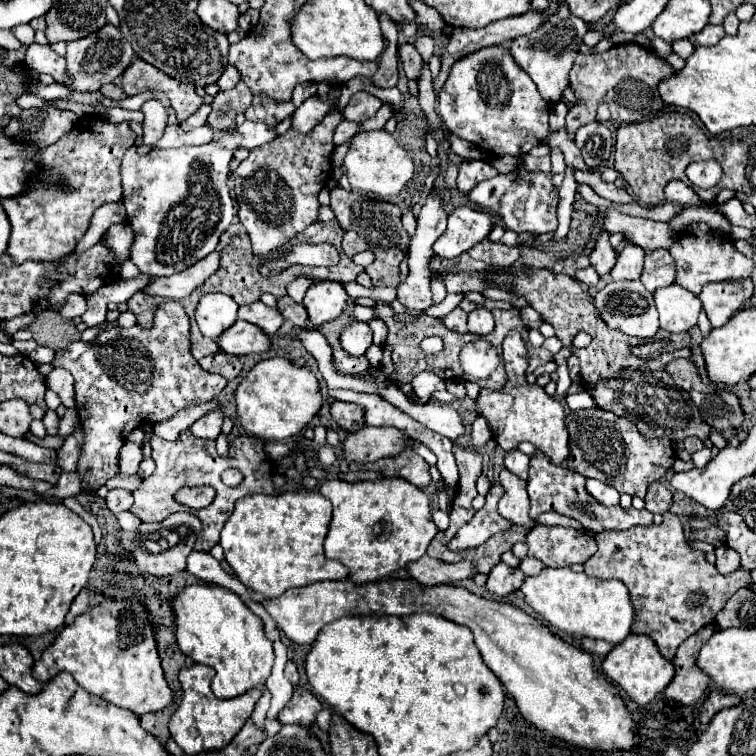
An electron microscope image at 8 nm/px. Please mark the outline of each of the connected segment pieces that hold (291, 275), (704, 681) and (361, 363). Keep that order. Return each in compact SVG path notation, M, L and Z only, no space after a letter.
M236 234L232 236L230 244L224 248L224 254L222 254L222 260L220 260L220 268L208 278L208 292L216 292L220 290L222 294L228 294L232 296L234 300L240 300L240 306L244 304L252 304L260 298L262 292L272 292L276 298L282 298L286 294L286 286L290 280L302 276L302 270L300 266L294 266L294 268L288 268L284 270L282 274L278 276L272 276L272 278L262 278L258 274L258 266L260 266L262 258L252 254L252 248L250 248L250 240L248 240L248 234Z
M712 624L704 626L700 632L696 632L696 636L690 636L688 640L684 640L684 644L680 644L672 660L676 666L676 674L668 684L668 688L664 690L668 698L682 702L686 706L692 706L706 692L710 676L696 668L696 656L714 632L716 630L712 628Z
M338 348L338 350L334 350L334 366L342 374L358 376L358 374L364 374L368 370L370 362L368 362L366 356L356 358L356 356L350 356L348 352L344 352L342 348Z

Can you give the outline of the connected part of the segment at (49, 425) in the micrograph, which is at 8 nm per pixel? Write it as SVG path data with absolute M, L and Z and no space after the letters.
M48 410L46 412L46 416L42 418L42 422L44 422L44 428L46 428L46 434L56 434L58 432L58 422L60 422L60 418L56 416L56 412L54 410Z

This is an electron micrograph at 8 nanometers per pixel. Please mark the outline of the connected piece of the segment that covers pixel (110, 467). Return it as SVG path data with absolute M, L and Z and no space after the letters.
M166 302L158 308L154 326L150 330L138 324L132 328L120 328L116 322L106 322L106 328L92 342L78 340L56 352L50 364L56 368L66 368L76 380L76 410L86 434L86 442L78 462L78 470L84 474L84 490L98 490L106 484L106 480L118 474L118 452L124 444L124 436L128 436L134 428L164 422L172 418L178 410L190 404L208 402L224 390L226 380L222 376L202 370L200 364L192 358L188 330L190 324L184 308L178 302Z

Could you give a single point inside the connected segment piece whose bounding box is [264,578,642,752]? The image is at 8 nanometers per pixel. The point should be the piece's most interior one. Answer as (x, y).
(557, 689)

